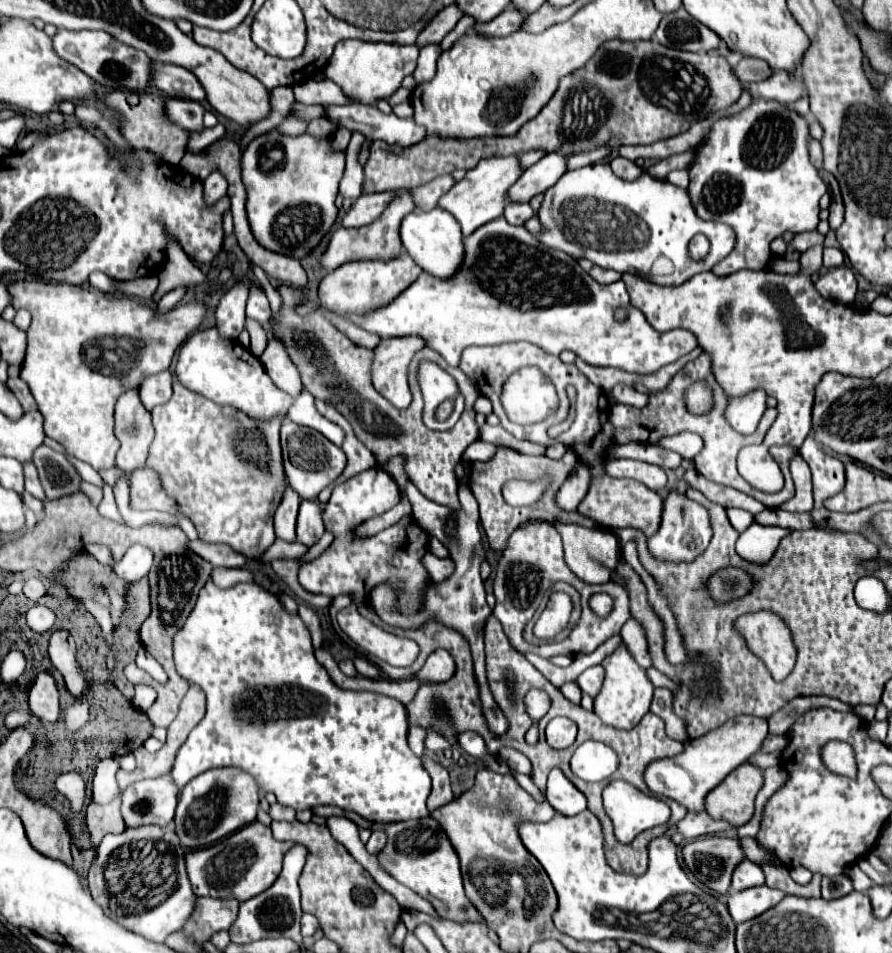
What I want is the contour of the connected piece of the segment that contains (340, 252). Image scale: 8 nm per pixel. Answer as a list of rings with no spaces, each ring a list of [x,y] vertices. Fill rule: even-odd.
[[[399,189],[395,191],[393,201],[387,205],[387,209],[381,213],[381,217],[377,221],[373,221],[371,225],[359,227],[359,229],[345,229],[345,227],[337,227],[331,233],[329,245],[323,251],[323,255],[319,257],[319,265],[325,271],[333,271],[339,265],[353,261],[353,259],[375,259],[375,257],[395,257],[401,253],[401,241],[399,241],[399,221],[411,213],[415,209],[415,201],[409,189]]]

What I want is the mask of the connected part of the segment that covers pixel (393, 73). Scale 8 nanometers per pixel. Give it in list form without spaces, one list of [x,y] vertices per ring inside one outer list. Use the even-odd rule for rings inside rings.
[[[345,39],[339,41],[331,61],[325,67],[325,77],[341,85],[349,97],[355,97],[359,103],[375,103],[375,99],[389,99],[399,87],[403,77],[413,75],[417,67],[419,45],[397,45],[397,43],[373,43],[361,39]]]

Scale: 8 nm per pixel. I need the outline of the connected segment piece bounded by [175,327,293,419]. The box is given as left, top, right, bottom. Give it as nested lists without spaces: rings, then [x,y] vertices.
[[[215,327],[194,332],[179,349],[179,361],[175,367],[177,379],[189,389],[215,403],[241,409],[249,417],[269,419],[273,415],[285,415],[293,397],[281,391],[265,373],[261,361],[247,351],[235,339],[221,339]]]

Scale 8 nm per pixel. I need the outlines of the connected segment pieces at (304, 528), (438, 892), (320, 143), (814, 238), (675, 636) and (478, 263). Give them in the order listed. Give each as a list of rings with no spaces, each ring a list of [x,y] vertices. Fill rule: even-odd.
[[[301,501],[299,517],[297,517],[297,541],[303,545],[315,545],[325,533],[325,525],[321,519],[321,507],[317,501]]]
[[[417,819],[417,821],[397,821],[397,823],[379,823],[379,829],[387,833],[387,845],[377,855],[379,865],[401,885],[411,887],[429,901],[441,917],[449,921],[481,921],[481,913],[467,899],[463,891],[459,857],[451,845],[445,829],[435,819]]]
[[[279,129],[255,137],[243,153],[241,171],[243,171],[243,185],[247,189],[247,217],[251,217],[249,225],[259,245],[275,253],[291,255],[295,259],[301,259],[313,247],[317,247],[321,237],[331,229],[331,225],[337,219],[335,197],[339,181],[343,177],[343,169],[345,169],[345,151],[333,149],[331,139],[317,139],[309,133],[291,137],[281,133]]]
[[[805,231],[805,233],[797,233],[797,235],[791,239],[789,247],[797,249],[799,253],[803,253],[803,251],[807,251],[811,245],[821,245],[821,243],[823,243],[823,235],[819,235],[817,231]]]
[[[649,597],[653,609],[659,613],[663,625],[665,625],[665,635],[667,635],[667,641],[665,641],[665,653],[667,653],[667,659],[671,663],[675,661],[687,661],[689,659],[689,649],[685,645],[685,635],[681,633],[679,625],[675,623],[677,619],[671,617],[667,605],[663,603],[661,597]]]
[[[501,217],[499,221],[491,221],[491,223],[483,225],[483,227],[479,227],[475,233],[471,233],[469,237],[463,239],[463,245],[465,245],[463,263],[461,263],[461,267],[453,273],[453,277],[449,277],[449,279],[439,279],[439,277],[433,277],[433,275],[429,275],[429,273],[421,273],[419,279],[417,279],[411,287],[407,287],[397,299],[393,299],[389,305],[385,305],[385,307],[381,307],[381,309],[373,309],[373,311],[369,311],[369,313],[365,313],[365,315],[347,315],[349,321],[355,323],[357,327],[369,331],[369,333],[379,335],[379,337],[399,337],[399,335],[417,335],[417,337],[423,337],[423,339],[427,341],[427,345],[429,345],[431,349],[435,349],[437,353],[441,353],[451,367],[459,367],[459,359],[461,359],[463,349],[467,349],[467,347],[471,347],[471,345],[501,345],[501,343],[529,341],[529,343],[541,347],[543,351],[547,351],[547,353],[551,353],[551,355],[559,355],[561,351],[573,351],[575,355],[579,355],[579,357],[581,357],[583,361],[587,361],[589,365],[617,367],[617,369],[625,369],[625,371],[631,371],[631,373],[653,373],[655,369],[659,369],[659,367],[663,367],[663,365],[667,365],[667,363],[677,361],[679,357],[691,353],[691,349],[697,347],[697,337],[695,337],[691,331],[687,331],[687,329],[671,329],[671,331],[667,331],[667,333],[655,331],[655,329],[647,323],[645,315],[643,315],[637,307],[633,307],[633,305],[629,303],[629,293],[627,293],[627,287],[625,287],[623,281],[617,281],[617,283],[613,283],[613,285],[599,285],[599,283],[593,281],[587,273],[583,273],[583,269],[579,269],[577,261],[571,259],[571,255],[567,255],[567,253],[563,253],[563,251],[547,249],[547,247],[545,247],[543,243],[539,243],[537,237],[531,235],[525,227],[509,225],[503,217]],[[617,307],[627,307],[627,309],[629,309],[629,321],[617,323],[617,321],[613,319],[613,311],[615,311]]]

